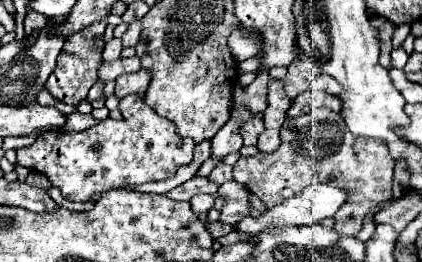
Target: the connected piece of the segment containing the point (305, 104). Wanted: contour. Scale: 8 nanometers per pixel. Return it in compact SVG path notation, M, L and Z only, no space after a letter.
M310 90L310 92L300 94L300 96L292 102L292 106L290 106L290 110L288 110L288 116L290 116L290 118L296 118L296 116L302 116L302 114L312 112L312 110L316 110L316 108L322 108L322 106L332 108L332 110L342 110L342 102L340 102L336 96L332 96L332 94L328 94L328 92Z

